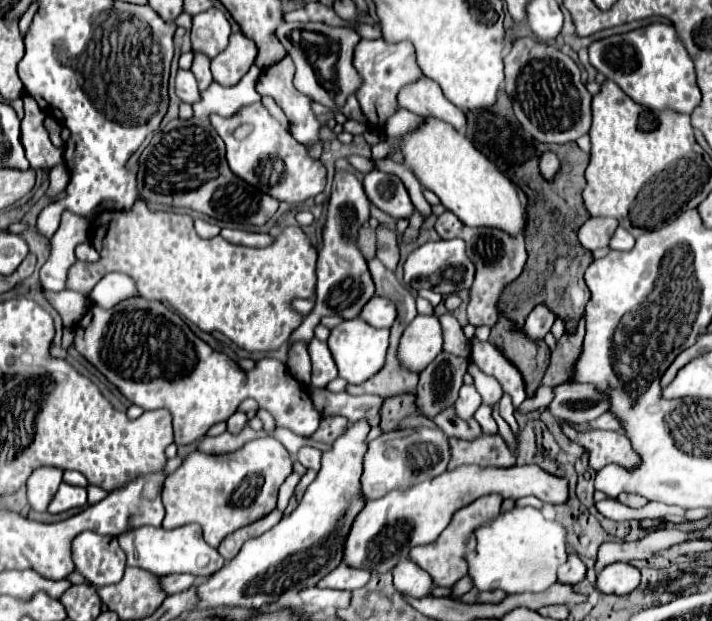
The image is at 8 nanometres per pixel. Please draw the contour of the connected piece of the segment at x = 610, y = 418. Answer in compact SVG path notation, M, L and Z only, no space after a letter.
M604 413L602 417L592 419L592 421L588 423L588 427L590 427L590 429L610 429L610 431L622 431L622 427L620 427L618 419L614 419L614 415L610 415L610 413Z

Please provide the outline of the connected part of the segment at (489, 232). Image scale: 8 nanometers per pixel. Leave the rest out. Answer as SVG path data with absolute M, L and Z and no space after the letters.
M444 211L434 225L436 233L442 239L452 239L458 237L466 243L466 253L472 259L472 263L476 265L476 275L474 275L474 283L470 287L470 301L468 301L468 321L472 325L488 325L492 327L498 319L498 299L504 291L504 287L508 283L512 283L514 279L518 279L518 275L522 273L528 253L524 247L524 235L520 235L518 239L508 235L502 229L494 229L494 227L468 227L464 225L454 213Z

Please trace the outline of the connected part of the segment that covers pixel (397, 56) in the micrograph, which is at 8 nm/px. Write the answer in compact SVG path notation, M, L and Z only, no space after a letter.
M362 39L354 49L354 67L364 77L364 83L358 89L356 97L360 101L364 115L368 117L368 127L382 131L386 117L398 109L398 103L396 103L398 91L406 83L422 77L414 57L414 45L410 41L386 43L384 39L372 39L372 41Z

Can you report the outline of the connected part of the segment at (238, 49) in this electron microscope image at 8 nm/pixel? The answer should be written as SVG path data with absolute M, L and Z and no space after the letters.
M232 33L228 39L228 47L212 59L212 77L216 83L228 87L234 85L246 75L248 67L256 59L256 43L242 33Z

